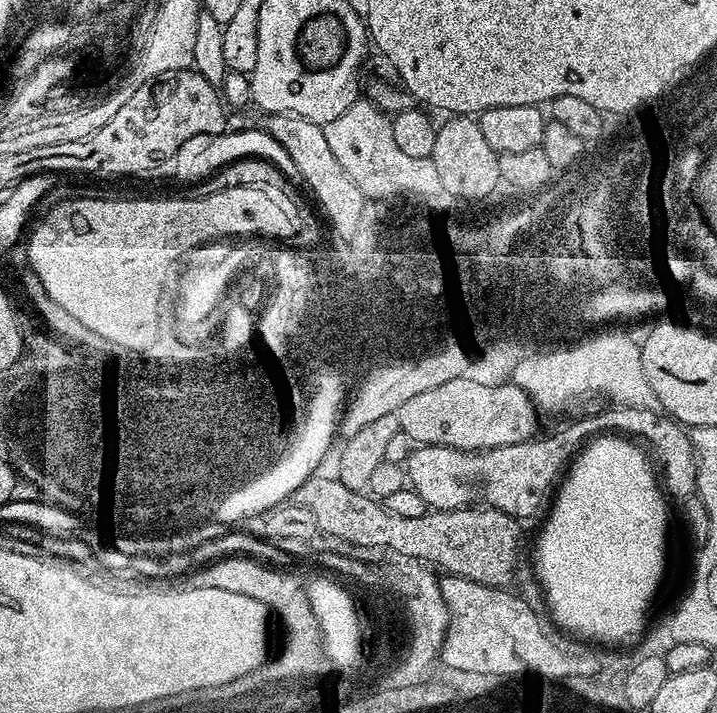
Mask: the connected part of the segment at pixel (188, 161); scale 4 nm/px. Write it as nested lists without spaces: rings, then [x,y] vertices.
[[[259,128],[259,130],[242,130],[240,132],[228,130],[214,136],[191,136],[179,147],[179,150],[172,158],[174,172],[177,176],[175,179],[181,183],[194,184],[196,181],[199,183],[230,162],[241,160],[242,157],[252,156],[270,161],[276,168],[282,170],[288,182],[295,187],[298,188],[304,184],[304,178],[290,154],[288,154],[282,144],[277,142],[272,135],[262,128]]]

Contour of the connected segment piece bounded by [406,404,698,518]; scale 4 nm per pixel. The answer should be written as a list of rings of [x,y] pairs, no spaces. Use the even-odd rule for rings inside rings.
[[[639,404],[608,406],[605,412],[600,412],[597,416],[588,416],[585,420],[576,420],[573,424],[566,425],[561,432],[523,440],[514,446],[486,448],[483,452],[467,452],[457,448],[425,444],[408,454],[406,480],[422,497],[425,505],[438,512],[469,507],[469,492],[472,496],[481,496],[484,499],[481,501],[487,507],[502,510],[514,518],[532,516],[553,499],[572,461],[589,440],[601,434],[619,434],[633,441],[643,442],[654,460],[656,455],[655,463],[662,477],[663,491],[673,501],[676,499],[676,502],[683,502],[686,498],[697,495],[698,466],[696,452],[692,449],[692,439],[671,416],[659,411],[656,413],[648,407]]]

